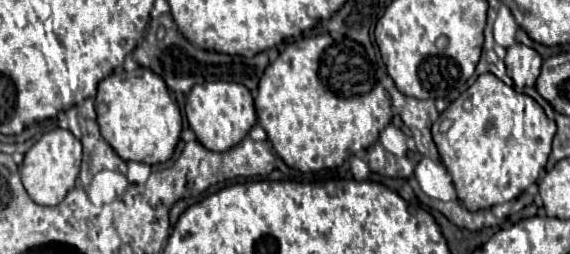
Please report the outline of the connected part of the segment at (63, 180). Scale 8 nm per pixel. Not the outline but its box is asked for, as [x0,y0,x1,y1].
[20,128,82,206]

